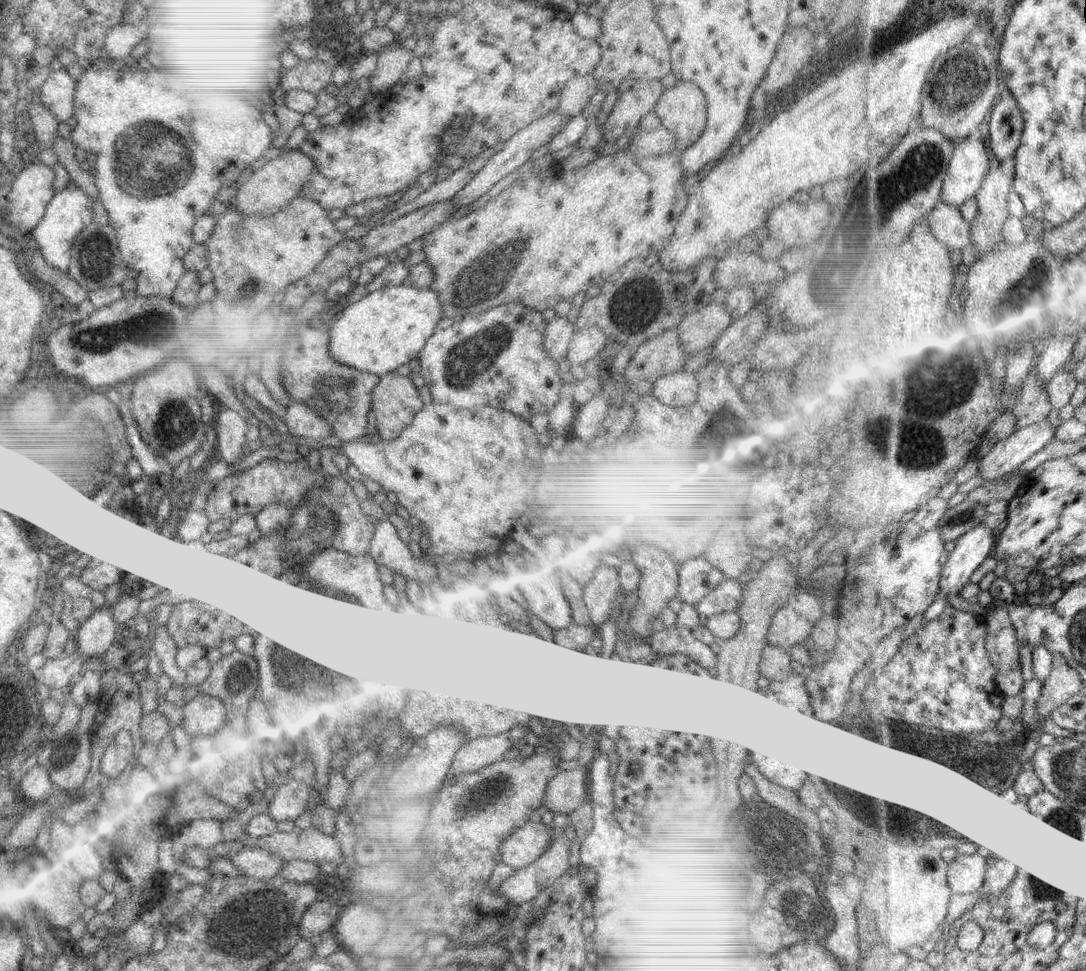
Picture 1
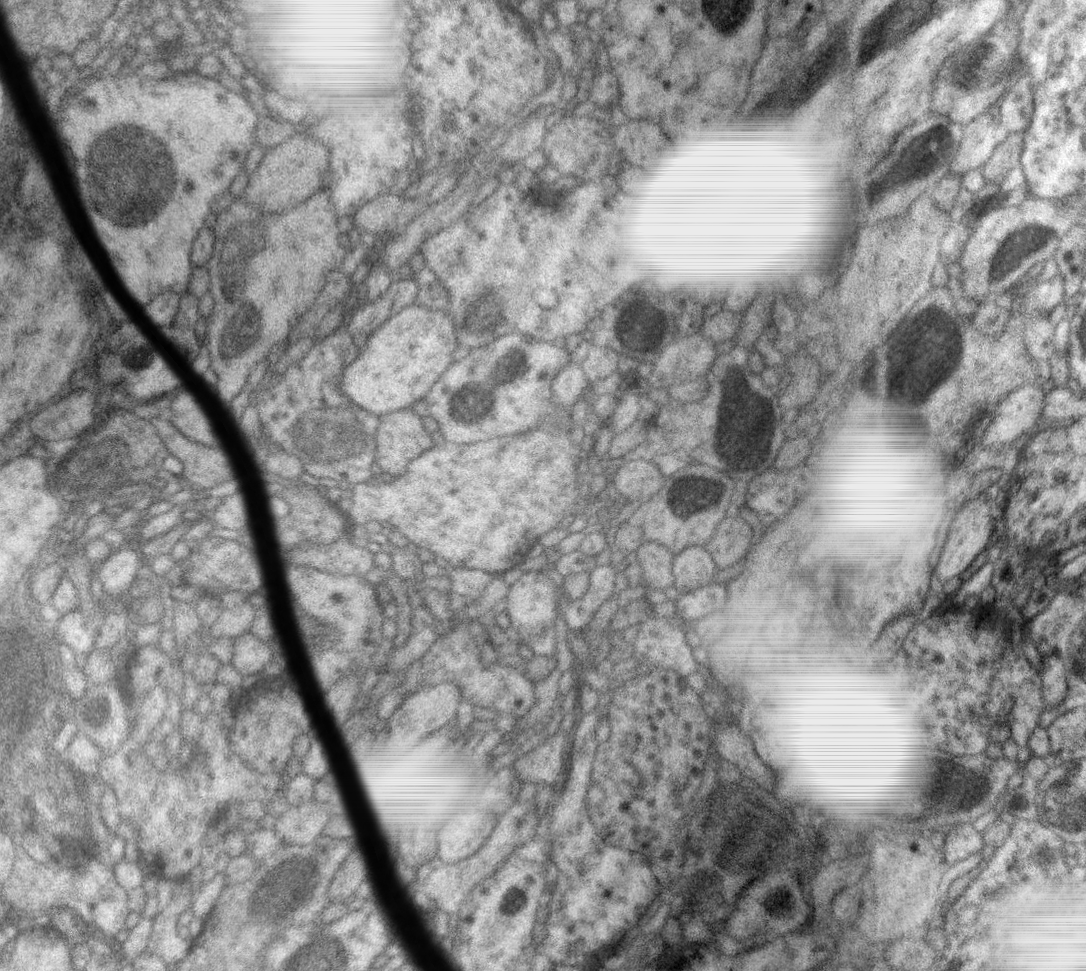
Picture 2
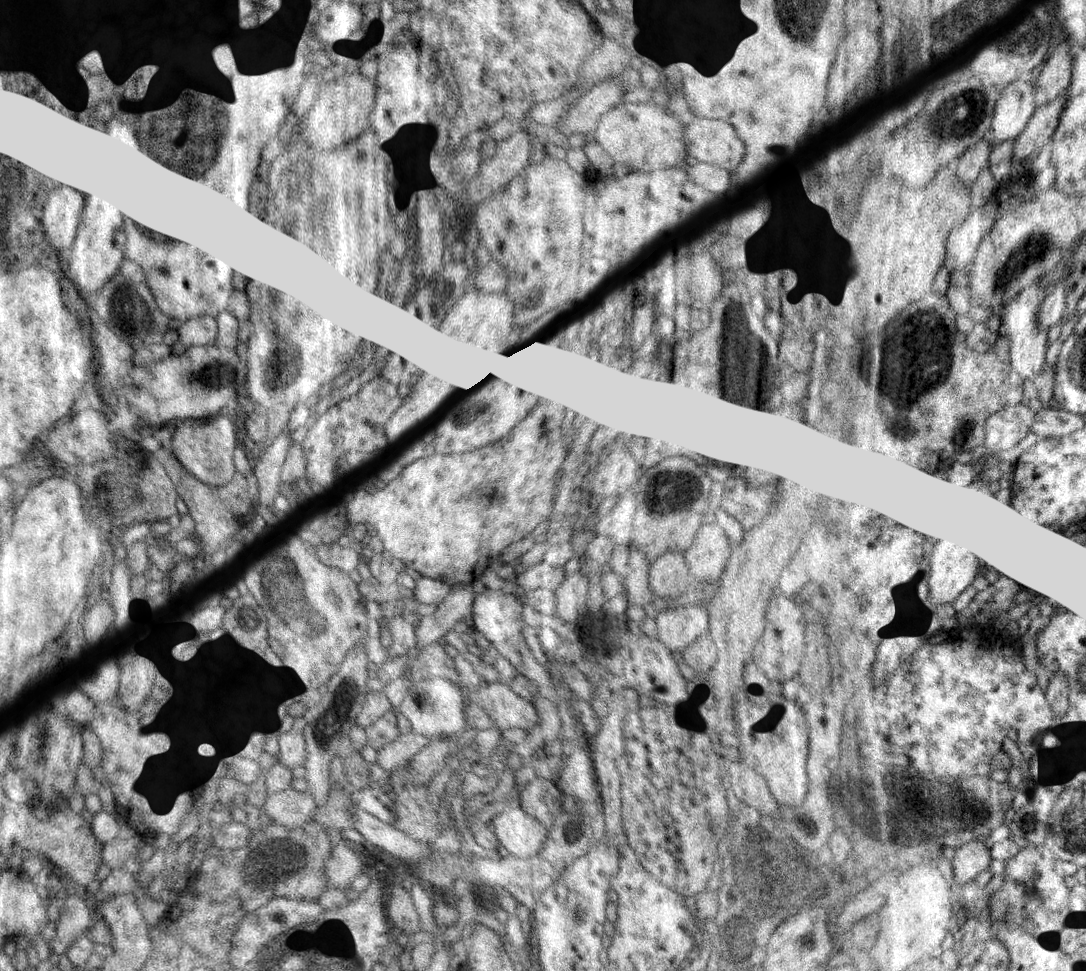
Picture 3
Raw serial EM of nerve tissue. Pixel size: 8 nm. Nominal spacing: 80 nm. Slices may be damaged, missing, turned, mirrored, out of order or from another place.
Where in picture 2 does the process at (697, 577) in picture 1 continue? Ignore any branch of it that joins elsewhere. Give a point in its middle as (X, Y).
(692, 568)

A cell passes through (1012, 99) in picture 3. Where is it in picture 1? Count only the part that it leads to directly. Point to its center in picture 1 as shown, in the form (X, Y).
(971, 164)

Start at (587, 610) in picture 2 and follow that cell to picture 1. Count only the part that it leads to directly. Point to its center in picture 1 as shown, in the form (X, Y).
(598, 596)

